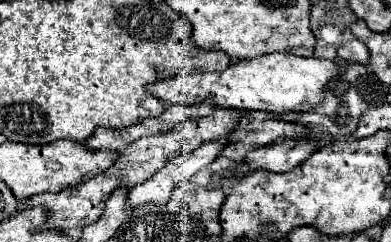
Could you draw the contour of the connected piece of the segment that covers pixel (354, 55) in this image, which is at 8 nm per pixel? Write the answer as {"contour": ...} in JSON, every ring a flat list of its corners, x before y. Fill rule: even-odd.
{"contour":[[350,40,346,42,342,48,338,48,338,56,342,60,348,60,348,62,358,62,358,64,368,64,370,60,370,50,366,44,362,44,360,40]]}

